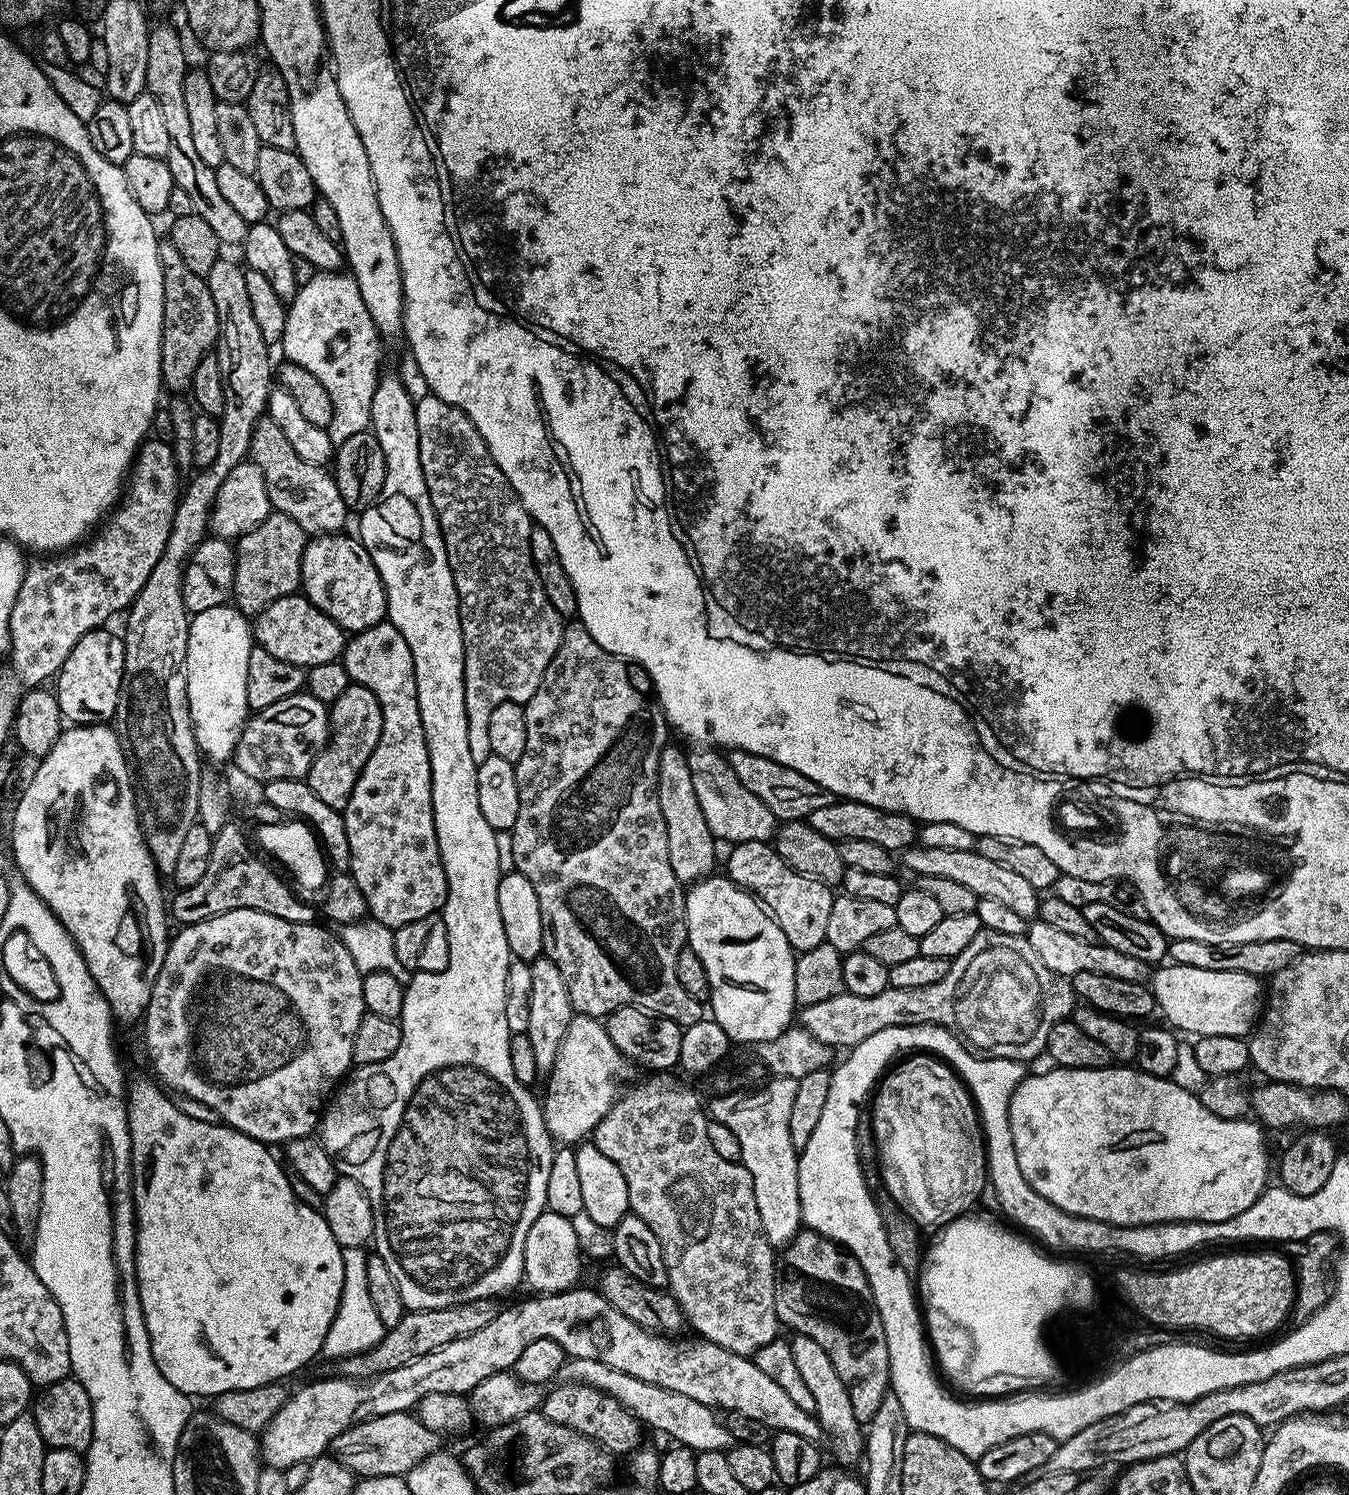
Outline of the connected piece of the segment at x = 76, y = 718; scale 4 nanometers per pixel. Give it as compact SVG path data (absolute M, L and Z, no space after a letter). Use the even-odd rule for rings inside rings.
M107 627L95 628L78 638L78 646L70 650L70 658L66 658L55 677L54 691L60 714L69 725L103 724L116 715L124 677L124 641L117 633L115 636L108 631Z

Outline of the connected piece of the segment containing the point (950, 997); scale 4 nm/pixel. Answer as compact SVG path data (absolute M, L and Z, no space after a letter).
M984 928L978 938L974 938L974 942L970 942L970 946L966 946L966 950L962 950L962 954L958 954L952 959L946 970L946 975L938 978L938 982L934 982L930 986L917 986L910 988L893 988L889 986L886 990L882 990L882 994L873 994L870 998L862 998L858 994L850 994L842 991L834 998L826 998L826 1002L816 1002L814 1006L803 1006L798 1012L799 1027L804 1028L810 1034L814 1034L814 1038L818 1038L818 1042L826 1042L834 1050L851 1050L858 1042L866 1042L866 1038L870 1038L870 1034L878 1034L878 1030L886 1030L886 1026L918 1026L919 1024L937 1024L946 1030L950 1030L957 1038L967 1046L967 1048L985 1058L993 1060L1019 1060L1021 1062L1029 1062L1036 1055L1043 1053L1048 1046L1050 1038L1050 1030L1054 1030L1054 1026L1058 1022L1069 1019L1074 1009L1077 1007L1076 991L1072 988L1071 979L1054 974L1046 966L1042 966L1042 958L1034 950L1034 946L1030 946L1027 935L1015 936L1014 934L998 934L994 930Z

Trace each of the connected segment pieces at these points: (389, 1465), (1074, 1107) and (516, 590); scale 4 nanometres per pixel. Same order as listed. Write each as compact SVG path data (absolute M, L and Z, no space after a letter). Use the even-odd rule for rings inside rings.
M395 1412L373 1420L361 1420L347 1428L332 1443L331 1455L341 1460L360 1478L370 1476L404 1476L441 1447L441 1437L430 1431L415 1415Z
M1052 1066L1049 1069L1049 1072L1040 1072L1037 1076L1025 1075L1014 1090L1010 1098L1010 1134L1014 1138L1014 1154L1018 1158L1018 1167L1022 1169L1022 1178L1026 1178L1028 1185L1042 1194L1042 1198L1054 1202L1058 1210L1122 1228L1130 1228L1134 1224L1169 1224L1175 1220L1201 1220L1217 1224L1242 1214L1242 1210L1250 1210L1250 1206L1254 1206L1257 1198L1269 1187L1268 1144L1264 1141L1266 1132L1255 1119L1218 1118L1218 1114L1210 1114L1210 1110L1202 1106L1199 1095L1182 1089L1170 1078L1151 1076L1135 1066L1109 1066L1098 1070Z
M431 394L426 398L416 401L416 421L418 422L418 454L422 462L422 474L426 478L426 490L430 494L430 502L434 506L436 517L440 523L440 533L444 539L446 554L450 562L450 570L454 574L454 586L458 590L458 598L460 599L460 625L462 626L462 634L464 635L466 730L470 738L470 758L474 758L474 762L479 766L482 762L486 762L488 756L492 755L492 751L490 750L489 723L490 714L493 712L494 706L502 706L502 702L506 702L507 700L512 700L516 704L527 704L530 697L534 694L534 690L538 690L538 686L546 674L546 666L550 666L550 662L562 642L565 621L558 614L558 610L554 610L554 606L550 606L550 598L546 598L546 590L542 590L542 582L534 570L534 562L530 554L530 530L534 527L534 521L522 506L522 502L518 498L516 491L510 486L506 474L502 474L502 470L489 454L486 442L478 434L474 422L470 422L470 418L461 408L455 408L450 402L442 402L442 398Z

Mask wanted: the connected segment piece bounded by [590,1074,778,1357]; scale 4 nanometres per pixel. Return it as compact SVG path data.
M656 1074L653 1076L656 1076L653 1080L648 1080L645 1084L634 1085L625 1096L623 1093L617 1099L606 1114L606 1118L602 1118L602 1122L598 1122L598 1126L592 1132L591 1143L596 1144L598 1150L602 1150L602 1154L606 1154L606 1158L610 1158L610 1162L614 1162L614 1166L618 1166L618 1170L622 1170L622 1178L626 1178L629 1209L638 1218L642 1218L642 1222L646 1222L646 1226L650 1226L650 1230L654 1230L654 1234L658 1234L658 1242L662 1246L662 1254L664 1255L664 1265L668 1268L668 1288L684 1311L687 1327L693 1328L696 1331L693 1333L697 1337L709 1340L710 1343L722 1346L739 1356L751 1357L758 1349L766 1347L770 1341L777 1339L778 1336L778 1332L776 1332L776 1328L778 1329L776 1319L778 1260L777 1257L776 1260L772 1257L774 1249L762 1230L762 1218L758 1218L758 1202L754 1198L754 1182L743 1164L720 1157L715 1152L714 1146L710 1146L709 1117L706 1115L705 1105L704 1108L700 1105L699 1094L684 1084L675 1084L668 1077L671 1075Z

